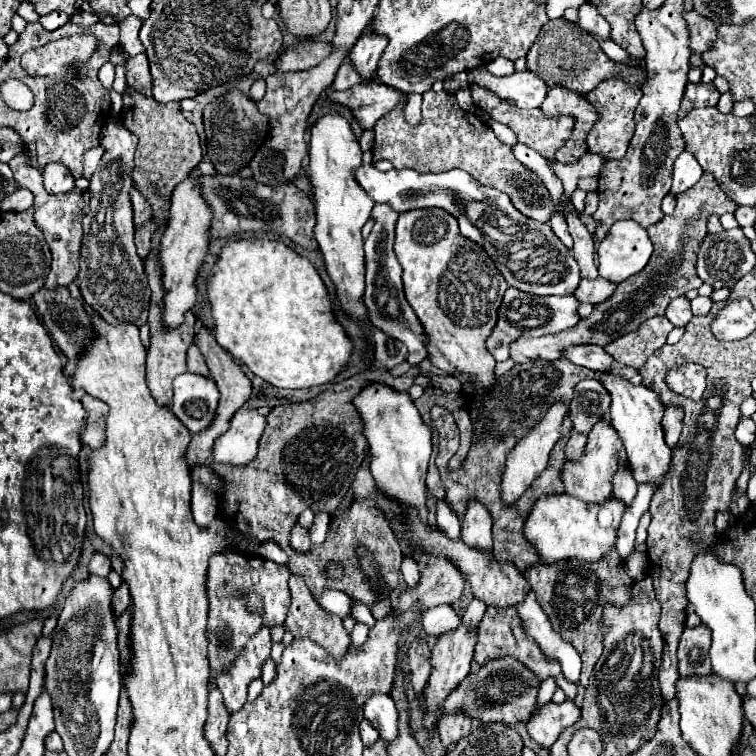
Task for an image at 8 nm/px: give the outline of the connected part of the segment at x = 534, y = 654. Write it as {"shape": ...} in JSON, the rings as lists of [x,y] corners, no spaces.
{"shape":[[[488,607],[486,615],[478,627],[478,643],[476,643],[476,651],[474,651],[474,661],[480,665],[486,665],[486,661],[490,659],[500,659],[500,657],[516,657],[520,663],[524,663],[528,669],[532,669],[532,673],[536,673],[540,677],[540,681],[552,677],[556,681],[556,685],[566,693],[568,699],[576,697],[576,685],[566,681],[560,675],[560,667],[546,661],[546,657],[540,653],[540,647],[536,645],[536,641],[532,641],[522,627],[522,621],[516,613],[516,609],[508,607],[508,609],[498,609],[498,607]]]}

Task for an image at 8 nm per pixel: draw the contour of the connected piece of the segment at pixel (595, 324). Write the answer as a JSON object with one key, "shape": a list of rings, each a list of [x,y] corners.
{"shape":[[[702,173],[700,181],[694,187],[690,187],[684,193],[678,193],[676,195],[676,209],[674,209],[674,213],[672,215],[666,215],[662,221],[658,221],[656,225],[648,227],[650,241],[654,243],[654,253],[650,257],[650,263],[644,267],[644,273],[636,273],[636,277],[628,277],[628,281],[624,281],[624,285],[618,285],[616,287],[616,291],[612,293],[612,297],[608,297],[606,301],[602,301],[600,305],[596,305],[594,311],[586,319],[580,319],[578,321],[578,325],[574,325],[570,329],[564,329],[564,331],[560,331],[556,335],[542,335],[538,339],[520,337],[518,341],[514,341],[510,345],[510,357],[516,363],[552,361],[552,359],[558,359],[568,345],[600,345],[600,347],[604,347],[606,343],[614,341],[616,337],[622,337],[624,333],[630,333],[634,329],[638,329],[640,323],[644,323],[646,319],[664,315],[664,311],[666,311],[666,307],[668,307],[668,303],[672,299],[684,295],[690,289],[698,289],[702,285],[702,279],[696,275],[696,251],[698,251],[700,241],[708,233],[708,229],[706,229],[708,215],[732,213],[732,209],[736,209],[736,205],[726,197],[726,193],[720,189],[720,185],[716,183],[716,179],[710,173]]]}

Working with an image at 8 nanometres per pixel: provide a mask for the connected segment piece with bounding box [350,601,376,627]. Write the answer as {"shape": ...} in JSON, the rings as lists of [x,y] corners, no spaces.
{"shape":[[[354,601],[352,611],[350,616],[354,618],[357,622],[366,624],[369,627],[373,627],[376,623],[370,608],[364,604],[360,604],[358,601]]]}

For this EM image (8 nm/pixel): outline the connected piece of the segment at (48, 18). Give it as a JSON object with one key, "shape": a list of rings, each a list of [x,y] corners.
{"shape":[[[52,11],[52,13],[48,13],[48,15],[42,15],[42,17],[40,17],[42,27],[44,27],[44,29],[48,29],[48,31],[54,31],[54,29],[62,27],[62,25],[64,25],[64,23],[68,23],[68,21],[70,21],[70,17],[68,17],[66,13],[58,13],[58,11]]]}

